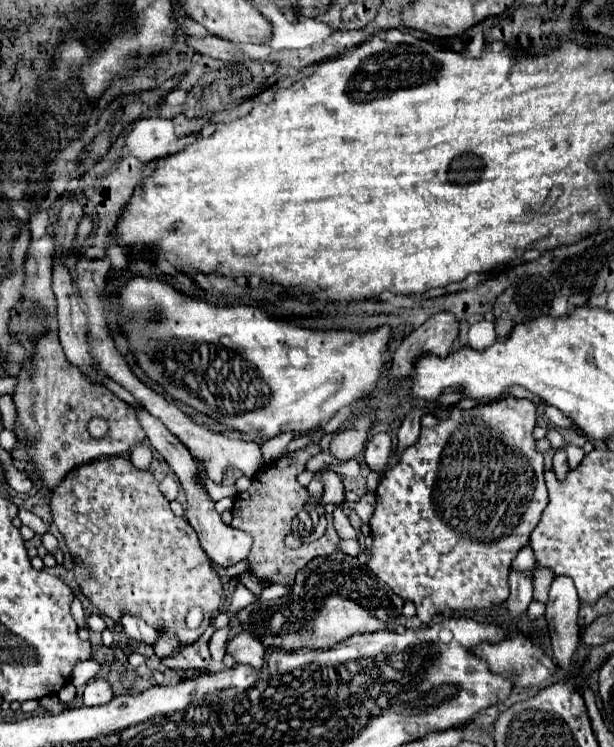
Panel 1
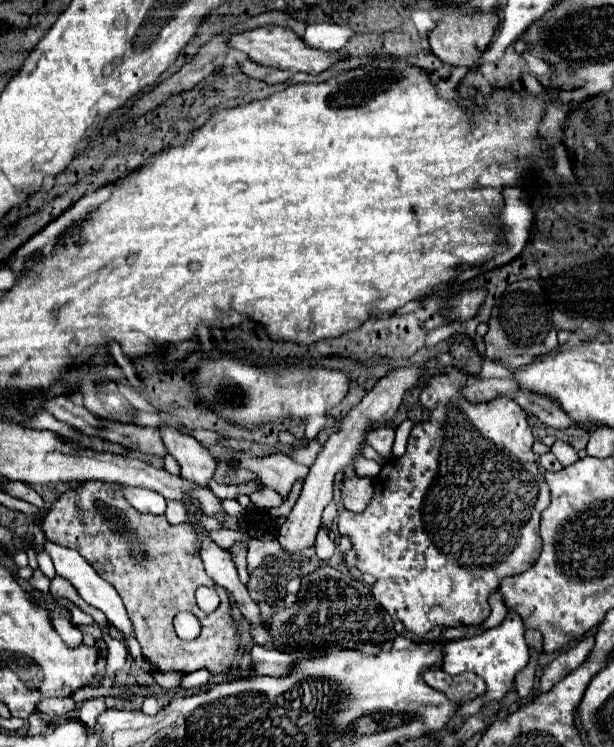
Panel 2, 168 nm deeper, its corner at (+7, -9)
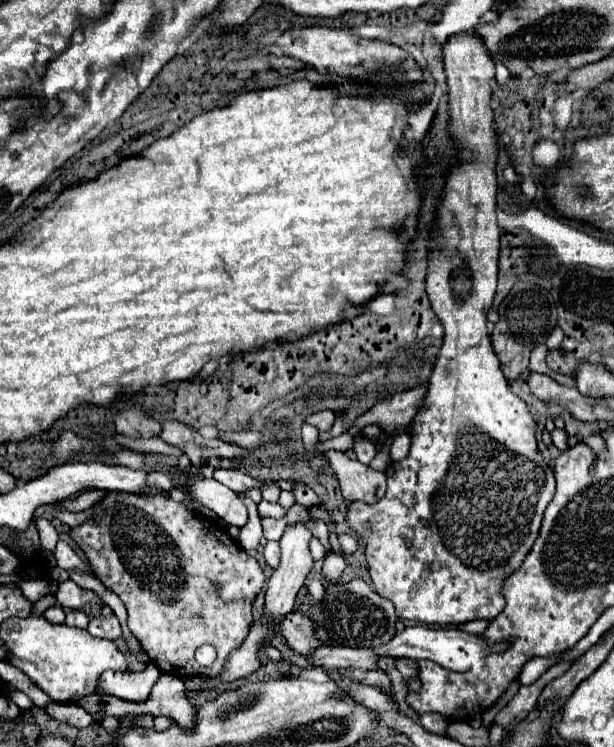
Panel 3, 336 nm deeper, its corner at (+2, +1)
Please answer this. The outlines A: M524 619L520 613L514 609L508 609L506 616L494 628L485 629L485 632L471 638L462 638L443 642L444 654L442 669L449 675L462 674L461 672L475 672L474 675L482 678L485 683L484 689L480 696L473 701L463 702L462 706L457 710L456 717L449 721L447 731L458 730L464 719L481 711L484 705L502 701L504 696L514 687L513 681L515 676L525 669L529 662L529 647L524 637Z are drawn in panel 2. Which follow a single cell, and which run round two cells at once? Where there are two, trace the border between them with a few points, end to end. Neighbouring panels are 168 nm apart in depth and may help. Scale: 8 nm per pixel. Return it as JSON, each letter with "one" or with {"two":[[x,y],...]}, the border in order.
{"A":"one"}

